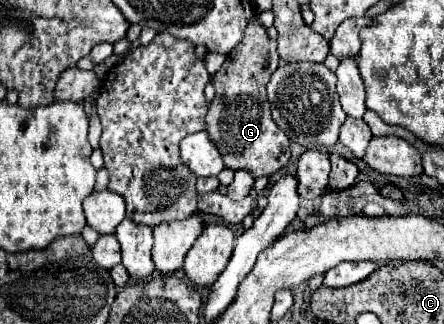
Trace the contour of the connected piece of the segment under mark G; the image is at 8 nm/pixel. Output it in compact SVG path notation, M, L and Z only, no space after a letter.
M255 20L245 30L245 38L239 46L235 46L229 54L225 64L217 74L213 74L211 82L215 86L215 98L211 100L205 124L207 134L211 136L213 144L219 148L225 168L237 172L247 170L253 178L269 178L279 172L287 160L291 158L289 138L271 118L271 108L267 102L267 80L273 76L279 64L277 42L269 40L263 26Z

